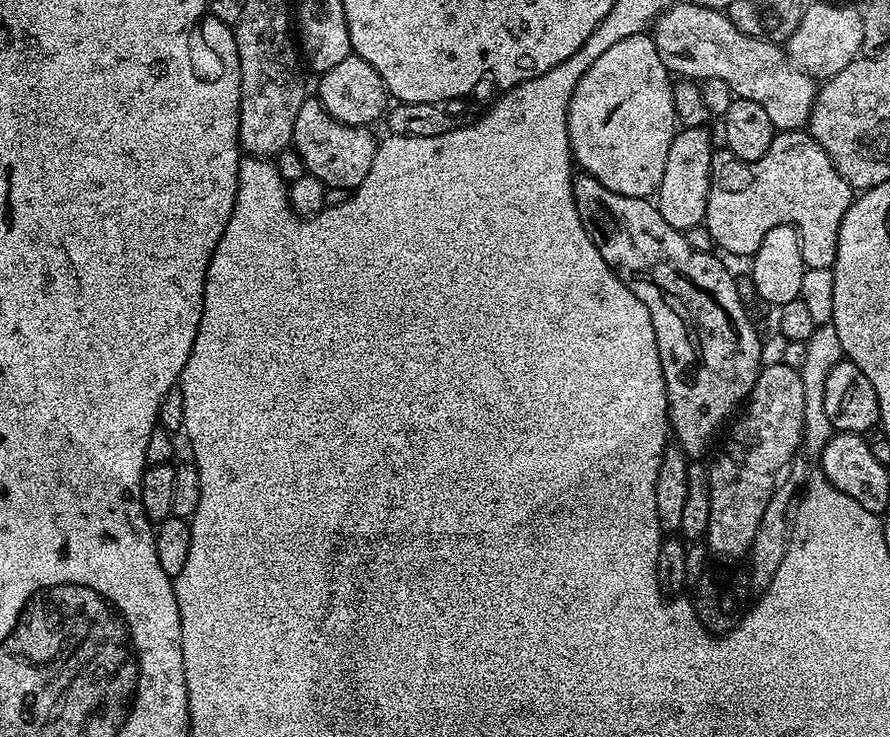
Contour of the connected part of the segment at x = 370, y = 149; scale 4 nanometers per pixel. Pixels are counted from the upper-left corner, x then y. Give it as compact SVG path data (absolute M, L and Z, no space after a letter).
M307 98L299 107L298 118L294 118L294 134L291 147L296 148L300 160L304 163L303 171L307 175L318 178L324 183L325 188L344 187L355 190L370 174L370 166L374 166L374 154L376 153L377 137L372 137L367 127L359 128L338 122L320 104L319 99Z

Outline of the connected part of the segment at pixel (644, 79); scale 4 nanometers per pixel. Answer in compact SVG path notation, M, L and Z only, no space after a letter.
M648 34L622 38L622 42L610 46L606 54L599 56L598 62L594 62L574 86L568 107L568 141L579 171L588 172L598 178L602 186L618 194L651 197L660 187L666 170L666 154L670 154L670 142L678 131L671 79L668 67L658 58L658 46L654 46Z

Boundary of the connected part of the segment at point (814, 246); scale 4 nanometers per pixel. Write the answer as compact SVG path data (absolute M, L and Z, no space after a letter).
M780 130L773 138L770 150L766 150L766 154L757 160L738 160L733 152L727 150L717 151L713 155L712 181L703 224L710 230L713 245L717 249L721 248L721 253L729 252L732 256L744 258L756 253L758 246L762 246L762 238L766 238L767 232L774 230L774 226L788 224L800 236L805 269L828 270L836 260L838 230L853 199L854 189L846 182L846 178L842 178L842 174L838 174L826 150L818 146L814 137L804 130Z

